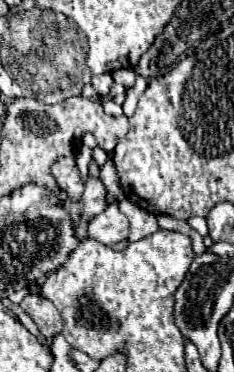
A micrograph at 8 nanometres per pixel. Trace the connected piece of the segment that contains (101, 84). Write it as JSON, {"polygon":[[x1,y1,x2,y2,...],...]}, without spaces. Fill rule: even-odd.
{"polygon":[[103,73,103,75,95,75,93,77,93,81,91,81,91,85,95,87,95,91,99,93,99,95,107,95,109,93,109,89,111,89,111,85,113,85,113,79,111,79,111,75,109,73]]}

